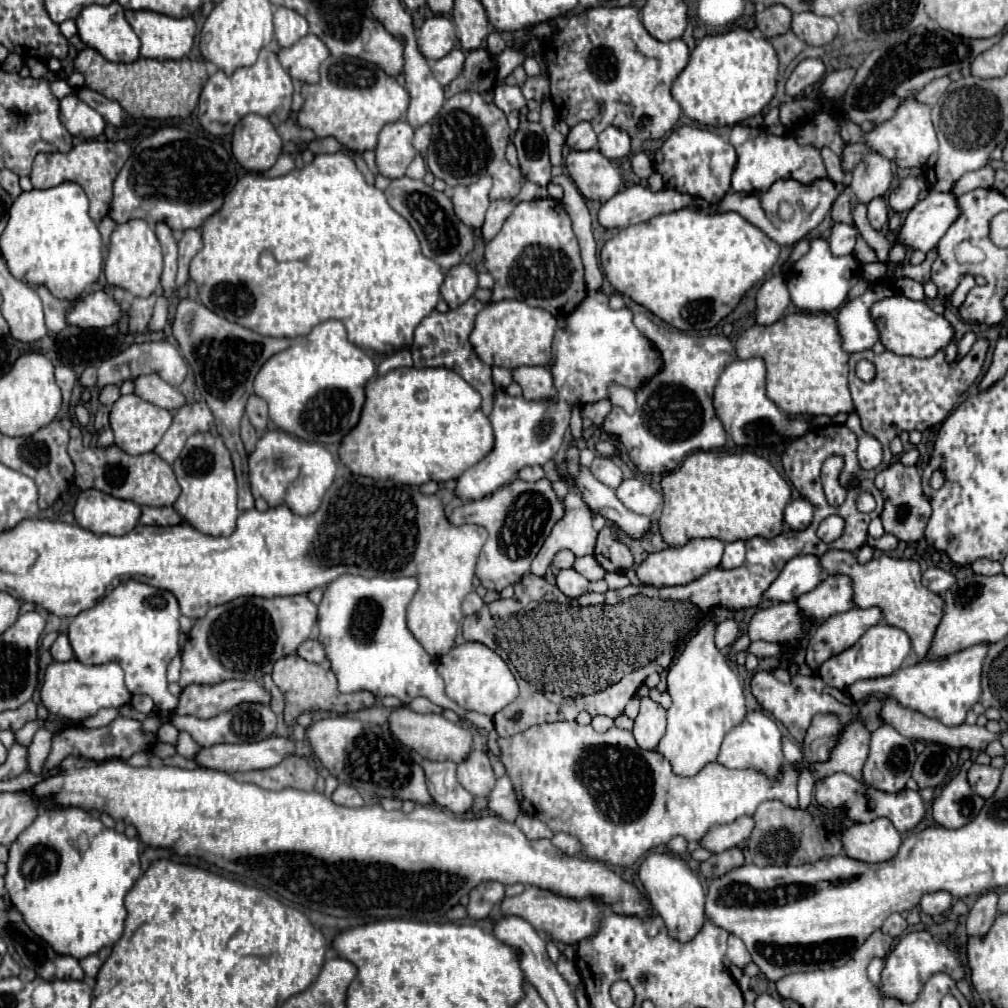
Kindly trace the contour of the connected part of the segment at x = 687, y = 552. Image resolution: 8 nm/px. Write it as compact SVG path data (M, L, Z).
M695 538L689 540L685 546L679 548L665 548L661 552L649 554L641 566L637 568L637 576L643 584L651 586L679 586L679 584L689 584L703 574L707 574L711 568L715 568L721 562L725 544L717 538Z

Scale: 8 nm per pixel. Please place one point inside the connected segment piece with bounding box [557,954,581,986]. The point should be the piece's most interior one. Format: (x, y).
(567, 969)

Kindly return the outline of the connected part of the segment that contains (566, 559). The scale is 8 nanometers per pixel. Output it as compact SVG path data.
M561 550L555 560L553 560L553 566L563 570L563 568L573 568L573 562L575 562L575 554L571 550Z

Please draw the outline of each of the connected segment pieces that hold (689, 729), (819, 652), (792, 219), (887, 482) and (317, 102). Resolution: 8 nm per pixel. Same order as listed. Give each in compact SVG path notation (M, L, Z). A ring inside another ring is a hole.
M713 620L705 622L667 672L667 692L673 704L667 710L667 732L657 752L671 762L673 772L679 776L695 776L705 764L713 762L723 736L737 726L747 712L741 682L715 646L715 630L717 624Z
M857 608L835 614L821 622L807 640L807 664L819 668L825 660L853 646L867 628L881 622L879 608Z
M779 180L765 194L749 194L749 196L743 196L737 192L727 194L719 202L719 208L723 212L741 214L747 222L751 222L753 226L763 230L779 246L793 248L807 232L811 232L817 224L823 222L823 218L829 214L831 206L833 206L833 202L837 200L837 196L839 196L839 190L835 188L835 184L831 180L817 180L809 186L799 184L795 180ZM781 206L789 206L791 214L781 214Z
M895 462L877 474L875 486L881 490L885 498L885 508L881 512L881 522L885 532L893 534L897 540L903 540L903 542L919 542L925 536L925 526L931 514L929 500L925 498L921 488L919 470L915 466L903 466L901 462Z
M329 56L321 64L321 80L317 84L303 84L301 94L305 98L297 122L303 128L311 128L317 138L327 138L333 136L337 142L349 146L351 150L365 152L365 150L375 150L377 146L377 134L387 122L401 120L407 106L409 106L409 94L403 86L397 84L395 78L387 76L381 68L377 68L371 62L365 62L361 58L353 56Z

